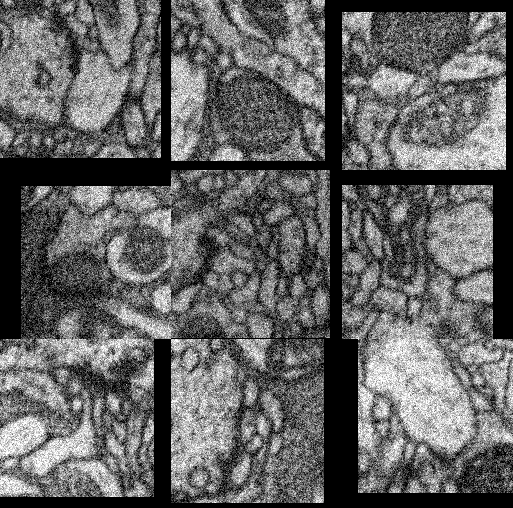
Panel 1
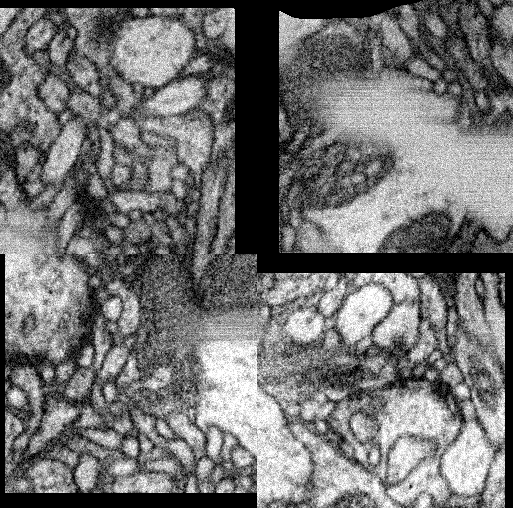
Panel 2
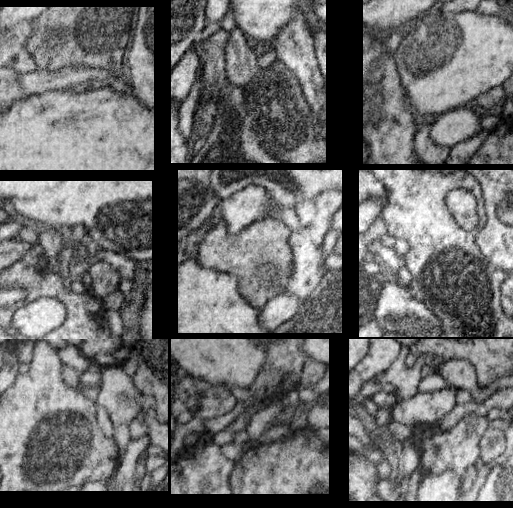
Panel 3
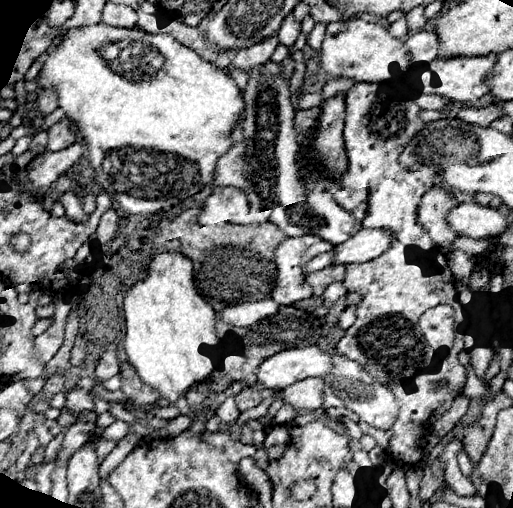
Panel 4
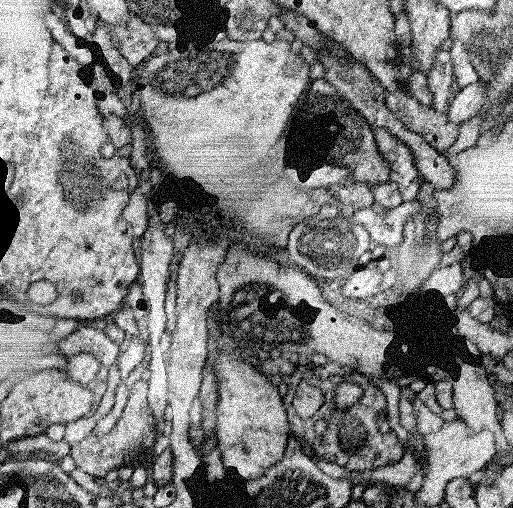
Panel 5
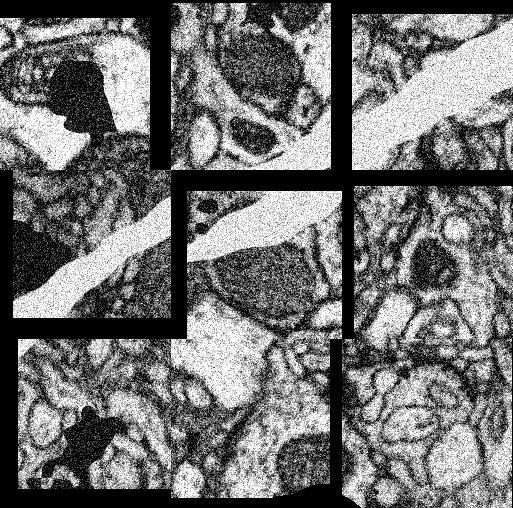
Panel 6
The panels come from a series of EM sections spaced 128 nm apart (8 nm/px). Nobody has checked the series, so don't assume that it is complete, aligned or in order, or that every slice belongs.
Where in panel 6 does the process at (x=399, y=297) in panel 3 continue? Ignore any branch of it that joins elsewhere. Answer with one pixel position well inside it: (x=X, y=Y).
(x=431, y=332)

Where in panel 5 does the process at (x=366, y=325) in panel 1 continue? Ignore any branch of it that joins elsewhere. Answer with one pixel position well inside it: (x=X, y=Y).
(x=469, y=135)

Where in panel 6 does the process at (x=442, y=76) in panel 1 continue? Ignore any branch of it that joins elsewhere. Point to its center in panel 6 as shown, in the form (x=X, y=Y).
(x=248, y=134)

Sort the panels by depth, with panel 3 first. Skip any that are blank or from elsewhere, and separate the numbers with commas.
3, 4, 6, 2, 1, 5

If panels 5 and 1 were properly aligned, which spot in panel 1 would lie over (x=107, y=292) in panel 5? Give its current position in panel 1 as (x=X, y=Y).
(x=227, y=468)

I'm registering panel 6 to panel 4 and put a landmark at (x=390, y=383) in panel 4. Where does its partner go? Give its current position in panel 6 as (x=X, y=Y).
(x=453, y=307)

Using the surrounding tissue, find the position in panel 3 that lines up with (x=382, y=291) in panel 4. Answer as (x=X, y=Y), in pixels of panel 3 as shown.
(x=421, y=226)

